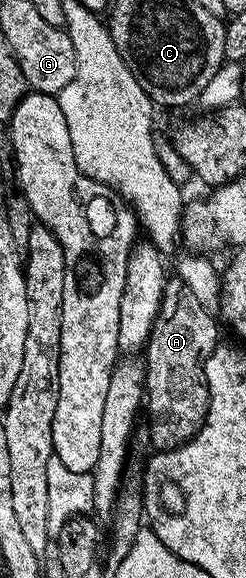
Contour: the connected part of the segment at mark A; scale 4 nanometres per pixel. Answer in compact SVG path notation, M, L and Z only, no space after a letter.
M173 277L166 282L161 308L143 348L147 415L149 411L147 426L150 441L157 451L173 451L190 443L205 423L209 412L205 362L219 345L218 320L209 315L212 315L210 308L199 305L195 293L187 289L182 279Z

